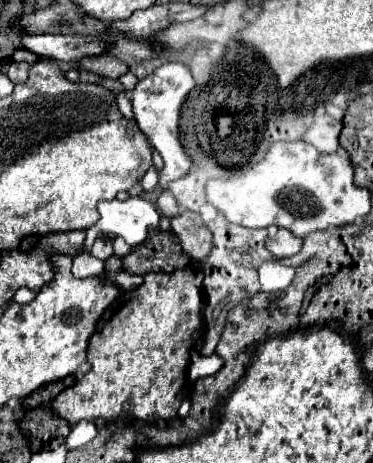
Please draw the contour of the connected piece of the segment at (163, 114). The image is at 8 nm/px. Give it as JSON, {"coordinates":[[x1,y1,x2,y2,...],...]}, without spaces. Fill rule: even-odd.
{"coordinates":[[166,62,160,68,156,68,150,76,142,78,132,92,132,108,134,108,136,122,164,160,164,168,162,168,162,174,160,174,160,186,162,188,166,188,168,176,184,176,190,170,190,164,192,164,190,156,186,154,186,150,180,142,178,120,180,120,180,108,182,108,186,96,190,94,190,90,194,86,196,84,194,84,192,72,184,64]]}

